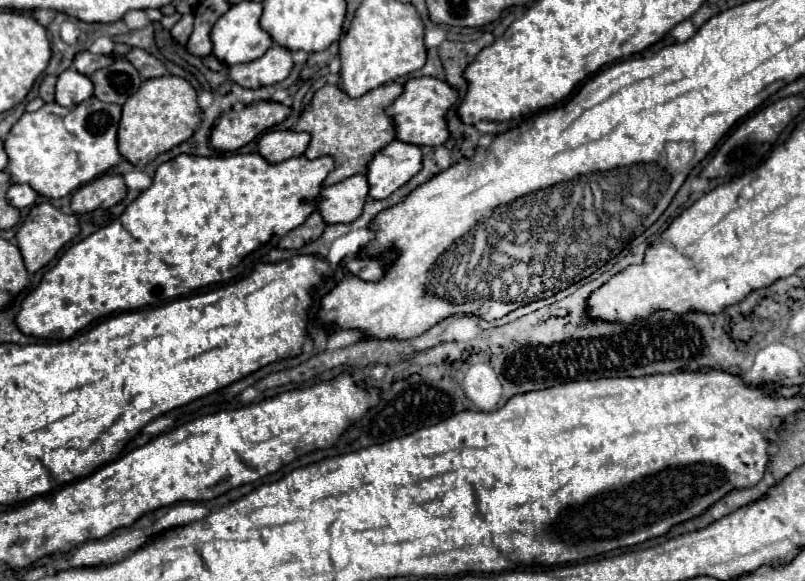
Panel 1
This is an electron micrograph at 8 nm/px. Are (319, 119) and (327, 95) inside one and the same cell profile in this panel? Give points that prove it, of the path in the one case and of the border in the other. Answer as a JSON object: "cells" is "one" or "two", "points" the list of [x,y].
{"cells":"one","points":[[316,106]]}

